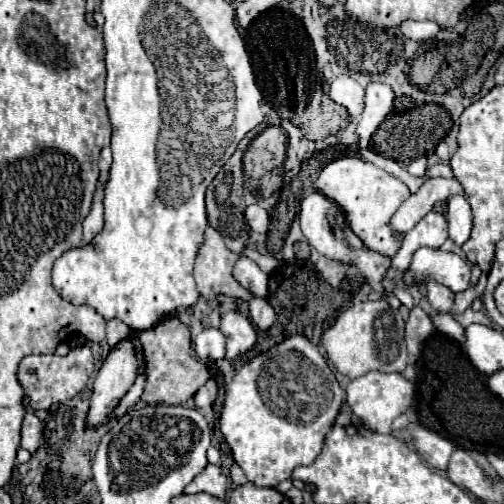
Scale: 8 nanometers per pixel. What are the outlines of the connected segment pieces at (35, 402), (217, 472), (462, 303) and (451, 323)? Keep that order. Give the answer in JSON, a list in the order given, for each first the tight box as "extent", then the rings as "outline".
[{"extent":[19,345,95,409],"outline":[[[87,345],[73,347],[67,355],[33,355],[25,357],[19,365],[19,381],[29,397],[29,405],[33,409],[49,409],[53,403],[63,403],[75,397],[81,389],[85,389],[91,371],[95,369],[95,357]]]},{"extent":[185,465,227,499],"outline":[[[207,465],[187,487],[185,493],[209,493],[219,499],[225,497],[227,491],[227,477],[221,467]]]},{"extent":[451,273,487,315],"outline":[[[483,273],[483,275],[479,277],[477,285],[469,287],[467,291],[457,293],[457,295],[455,295],[453,309],[451,309],[451,315],[459,315],[459,313],[463,313],[467,307],[471,307],[471,303],[473,303],[477,297],[481,297],[481,295],[483,295],[483,291],[485,291],[485,281],[487,281],[487,275]]]},{"extent":[431,313,463,343],"outline":[[[435,313],[435,315],[431,315],[431,321],[433,321],[433,325],[435,325],[441,333],[445,333],[445,335],[449,335],[451,339],[463,343],[463,327],[461,327],[449,313],[447,313],[447,315]]]}]

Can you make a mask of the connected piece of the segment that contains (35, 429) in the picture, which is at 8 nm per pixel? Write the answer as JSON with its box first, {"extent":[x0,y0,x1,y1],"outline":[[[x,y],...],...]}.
{"extent":[21,411,41,453],"outline":[[[29,411],[23,419],[23,429],[21,429],[21,447],[27,449],[29,453],[35,453],[39,447],[41,439],[41,421],[33,411]]]}

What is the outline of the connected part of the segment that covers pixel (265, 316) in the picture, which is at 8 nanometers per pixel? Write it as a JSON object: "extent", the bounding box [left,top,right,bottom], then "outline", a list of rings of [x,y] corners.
{"extent":[249,297,275,331],"outline":[[[261,297],[251,299],[249,301],[249,313],[251,313],[253,323],[263,331],[267,331],[275,323],[275,309],[267,303],[267,299],[261,299]]]}

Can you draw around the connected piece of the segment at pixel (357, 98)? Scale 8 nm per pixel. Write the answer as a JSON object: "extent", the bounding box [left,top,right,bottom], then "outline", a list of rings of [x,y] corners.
{"extent":[329,75,365,117],"outline":[[[339,75],[333,83],[331,83],[331,91],[329,91],[331,99],[339,105],[343,105],[351,117],[359,117],[363,111],[363,95],[365,89],[351,79],[349,75]]]}

